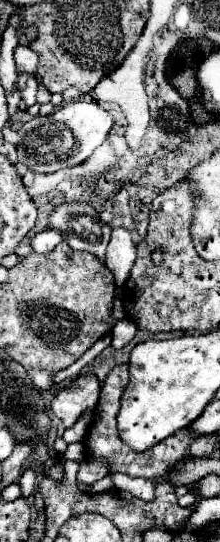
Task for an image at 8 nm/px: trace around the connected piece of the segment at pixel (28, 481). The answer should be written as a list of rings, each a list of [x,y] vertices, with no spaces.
[[[26,470],[24,474],[22,474],[22,478],[18,480],[18,484],[20,484],[20,490],[22,490],[22,498],[28,498],[32,492],[34,492],[34,488],[36,488],[36,472],[34,470]]]

